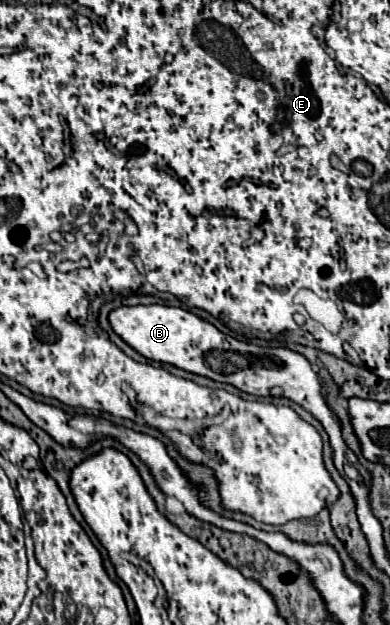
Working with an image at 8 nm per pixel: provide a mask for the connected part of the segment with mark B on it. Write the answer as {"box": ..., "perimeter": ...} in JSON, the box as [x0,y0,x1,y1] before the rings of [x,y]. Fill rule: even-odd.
{"box":[110,305,362,477],"perimeter":[[[136,305],[136,307],[120,307],[110,313],[110,325],[112,329],[140,355],[152,359],[170,363],[178,369],[184,369],[188,373],[204,375],[220,383],[230,383],[236,389],[256,395],[256,397],[268,397],[270,387],[280,387],[282,395],[298,405],[302,405],[306,411],[310,411],[328,431],[330,445],[334,449],[334,463],[340,475],[346,477],[348,465],[354,465],[362,471],[362,465],[358,465],[358,459],[354,453],[346,453],[346,443],[342,437],[340,419],[334,415],[334,411],[328,407],[326,393],[322,391],[322,381],[318,373],[312,369],[310,361],[286,347],[256,347],[244,341],[234,339],[232,335],[226,335],[218,331],[212,323],[196,317],[194,313],[180,309],[180,307],[168,307],[168,305]],[[252,353],[264,353],[266,357],[278,357],[282,361],[282,367],[242,367],[240,359],[252,355]]]}

